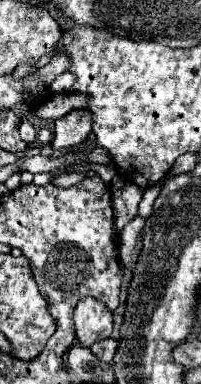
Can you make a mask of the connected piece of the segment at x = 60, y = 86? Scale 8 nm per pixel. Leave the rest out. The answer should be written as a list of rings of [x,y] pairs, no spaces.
[[[67,71],[58,77],[49,85],[49,89],[53,93],[63,93],[71,91],[76,77],[71,72]]]

